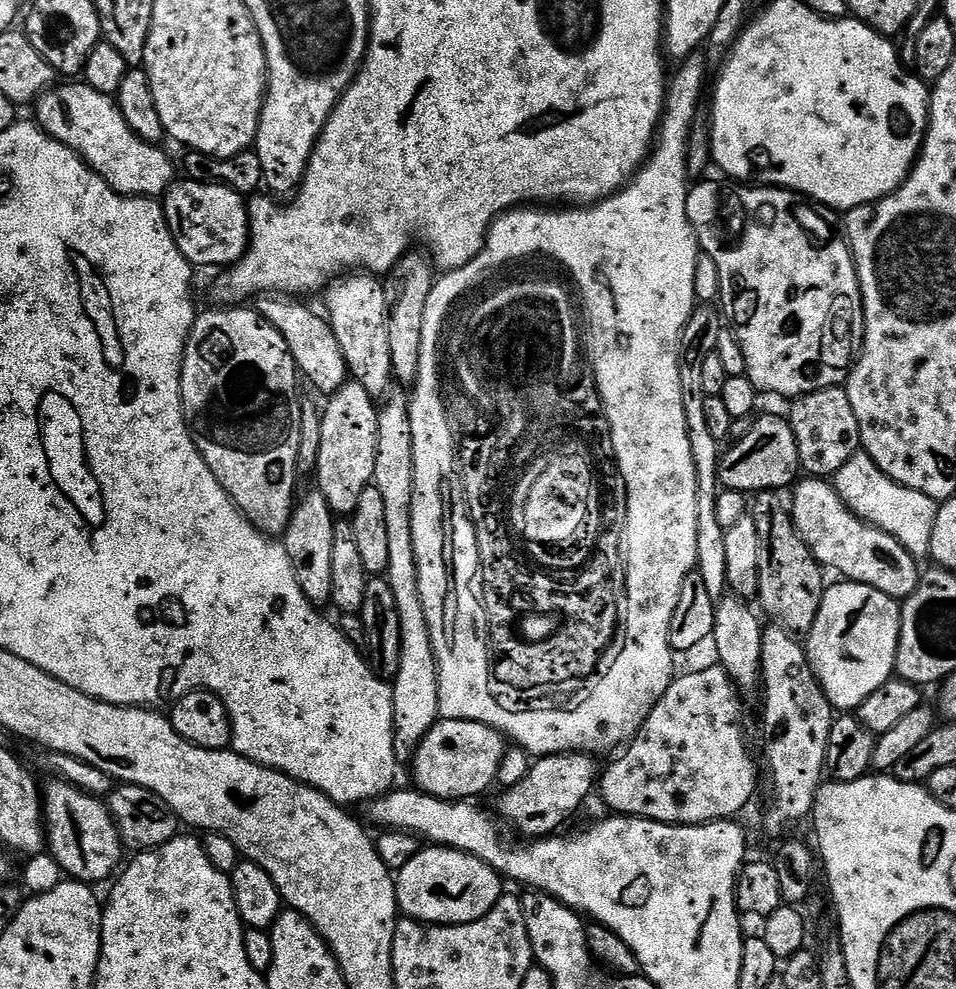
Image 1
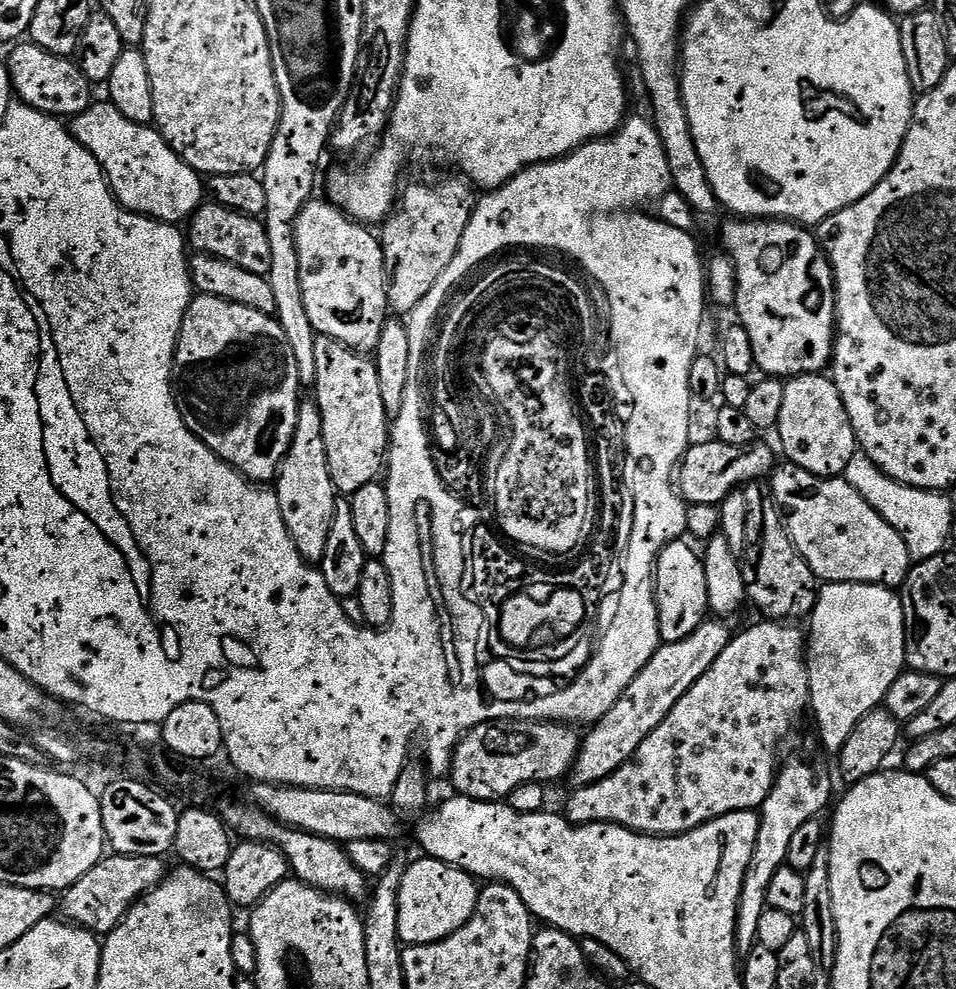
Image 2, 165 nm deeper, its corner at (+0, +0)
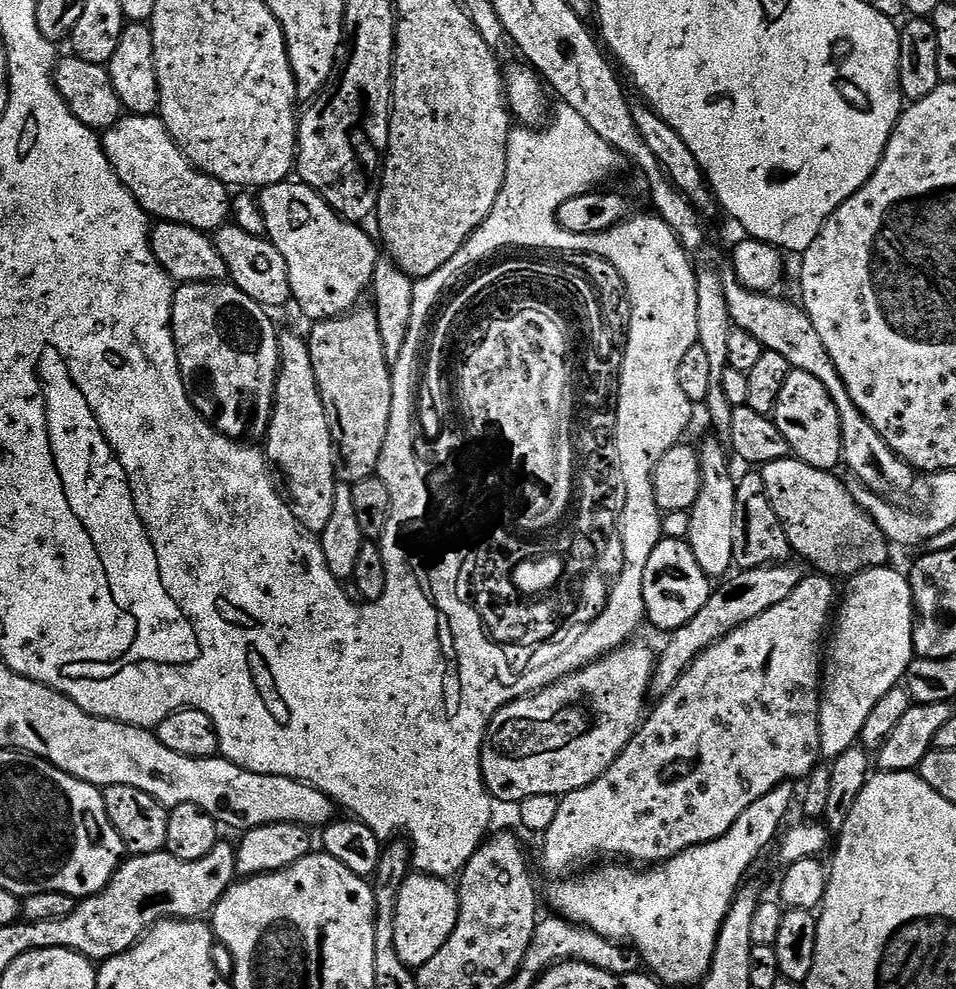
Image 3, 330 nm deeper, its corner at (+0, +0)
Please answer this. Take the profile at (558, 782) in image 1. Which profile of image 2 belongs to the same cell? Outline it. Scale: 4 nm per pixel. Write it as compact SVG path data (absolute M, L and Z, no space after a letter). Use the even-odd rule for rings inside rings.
M708 618L694 630L682 642L661 643L659 650L642 666L638 678L626 686L622 698L610 706L610 710L604 717L587 729L586 735L580 744L580 752L572 763L570 773L571 787L573 789L585 788L594 782L602 782L610 774L614 774L627 760L646 742L646 738L658 727L674 710L674 706L710 666L714 666L716 659L726 650L728 643L732 641L733 629L727 628L725 621L720 618Z

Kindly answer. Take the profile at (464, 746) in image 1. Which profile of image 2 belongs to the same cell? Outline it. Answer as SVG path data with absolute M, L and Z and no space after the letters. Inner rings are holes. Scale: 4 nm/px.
M493 720L465 732L452 755L450 781L457 793L475 800L503 801L531 780L549 782L569 775L580 752L581 733L564 722L551 720Z

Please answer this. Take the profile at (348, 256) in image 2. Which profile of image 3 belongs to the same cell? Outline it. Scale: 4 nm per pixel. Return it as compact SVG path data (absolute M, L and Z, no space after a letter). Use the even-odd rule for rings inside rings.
M292 183L271 184L259 189L258 199L260 209L266 218L267 239L279 250L282 258L286 258L286 270L290 274L290 290L294 304L309 316L309 321L333 320L336 316L353 311L363 301L360 299L363 298L364 291L372 288L376 264L382 256L381 253L376 253L377 241L375 239L372 241L363 232L365 229L361 225L343 220L321 198L320 193L314 191L308 184Z

